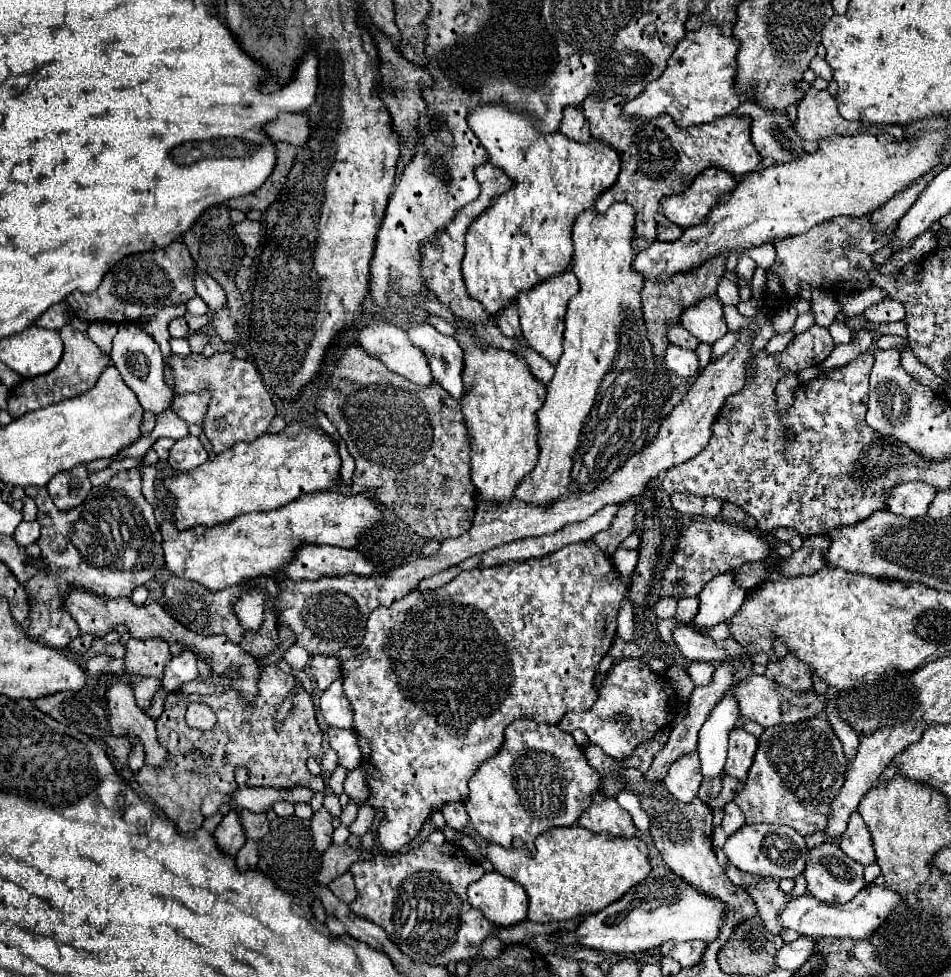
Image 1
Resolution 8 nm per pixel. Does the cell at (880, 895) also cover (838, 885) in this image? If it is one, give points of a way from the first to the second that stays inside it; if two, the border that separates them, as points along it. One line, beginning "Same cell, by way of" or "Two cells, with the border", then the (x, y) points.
Two cells, with the border (808, 893), (811, 893), (811, 896), (823, 902), (842, 904), (852, 902), (853, 898), (868, 885)

